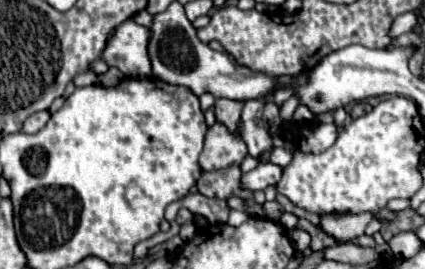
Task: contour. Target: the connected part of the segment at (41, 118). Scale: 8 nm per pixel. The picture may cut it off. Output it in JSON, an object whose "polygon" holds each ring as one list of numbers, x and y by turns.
{"polygon":[[38,111,34,115,30,115,26,121,24,121,24,127,22,131,24,133,38,133,50,119,50,111]]}

